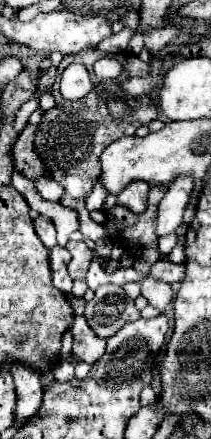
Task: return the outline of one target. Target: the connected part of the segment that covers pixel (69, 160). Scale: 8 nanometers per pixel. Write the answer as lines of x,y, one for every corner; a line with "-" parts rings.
88,49
88,51
80,51
80,53
76,53
76,55
64,57
62,63
60,63
60,67
58,67
58,79
60,79
62,71
64,71
70,63
82,63
82,65
88,69
88,73
92,73
92,83
94,83
94,87
96,87
96,85
102,85
102,87
104,87
104,93
116,91
116,95
122,95
122,99
124,99
126,103
132,105
132,115
126,117
126,119
114,119
114,117
108,113
108,109
106,109
104,93
98,93
96,89
92,89
84,99
66,101
66,99
60,95
60,89
58,89
58,87
60,87
60,81
56,81
56,83
54,83
54,99
56,99
56,105
54,105
50,111
44,111
44,113
42,113
42,121
40,121
40,125
38,125
38,129
36,129
36,137
34,137
34,149
36,149
36,153
40,155
40,159
44,161
44,167
46,167
46,171
48,171
48,175
64,187
64,197
62,197
60,203
66,205
66,207
70,207
70,209
74,209
74,211
78,211
78,215
80,215
80,233
82,233
86,239
90,239
90,241
100,241
100,239
106,239
106,237
108,237
106,229
104,229
102,225
94,223
94,221
90,219
86,207
84,207
84,201
86,201
88,193
92,191
92,187
94,187
94,183
96,183
96,179
98,179
98,175
100,175
100,155
102,155
102,151
104,151
110,143
114,143
116,139
120,139
120,137
124,137
124,135
134,135
138,127
148,125
150,121
158,119
158,109
156,109
152,103
142,103
144,97
134,97
134,99
132,99
132,97
128,97
128,95
120,89
122,81
110,81
110,83
98,81
98,77
96,77
94,71
92,71
92,65
94,65
94,61
100,59
100,57
114,57
114,59
118,59
118,61
122,63
122,67
124,67
124,73
122,73
122,77
120,77
122,81
124,81
124,79
130,79
130,77
142,77
142,75
148,73
148,63
140,61
132,51
122,51
122,53
116,53
116,55
106,55
106,53
98,51
98,49

